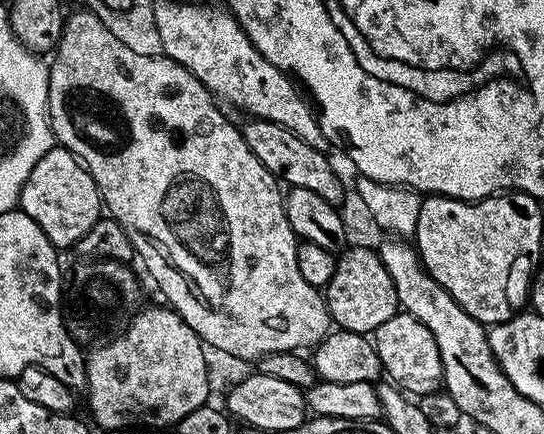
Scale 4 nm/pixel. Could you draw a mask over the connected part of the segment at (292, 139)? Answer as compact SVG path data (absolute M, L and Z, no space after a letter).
M250 119L247 122L241 128L243 139L261 164L265 165L267 171L276 176L284 174L290 187L309 188L326 202L336 206L341 204L346 193L345 185L333 174L328 155L324 151L313 148L288 129L281 128L271 121Z

